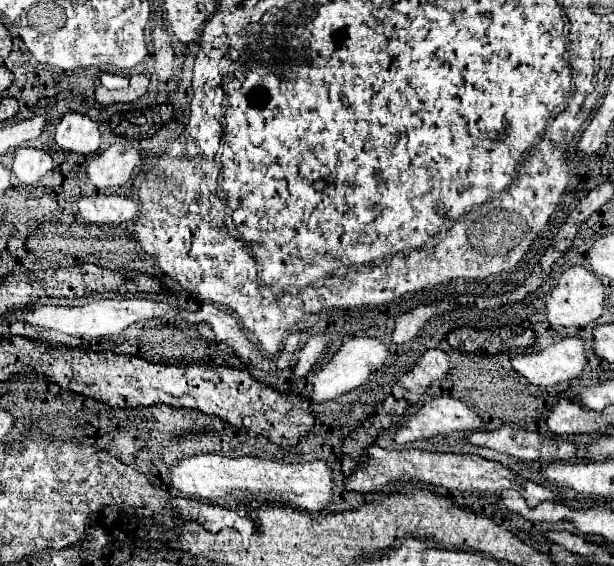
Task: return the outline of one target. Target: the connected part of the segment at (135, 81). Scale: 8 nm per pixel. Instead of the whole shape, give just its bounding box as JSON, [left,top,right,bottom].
[129,75,149,101]

